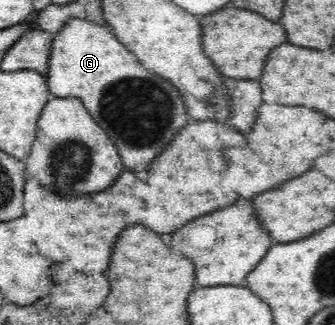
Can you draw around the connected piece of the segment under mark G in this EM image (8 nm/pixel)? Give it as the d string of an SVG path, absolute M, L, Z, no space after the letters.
M68 19L54 34L48 76L48 91L55 97L79 99L98 122L98 126L114 140L126 168L130 171L146 171L150 162L162 152L162 148L177 136L189 121L187 109L180 92L162 76L147 70L133 52L124 48L106 25L94 24L84 19Z

